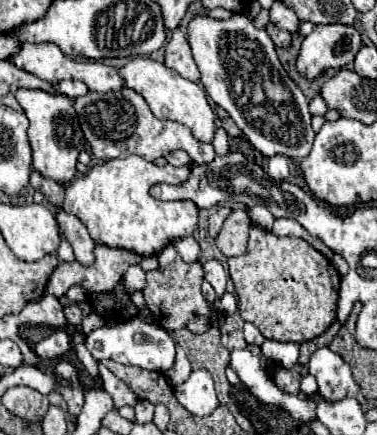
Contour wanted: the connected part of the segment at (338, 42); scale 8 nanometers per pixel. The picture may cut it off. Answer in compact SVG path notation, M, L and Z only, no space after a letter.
M327 24L315 26L301 44L297 70L307 78L319 76L327 68L343 68L353 62L361 48L361 34L355 26Z

